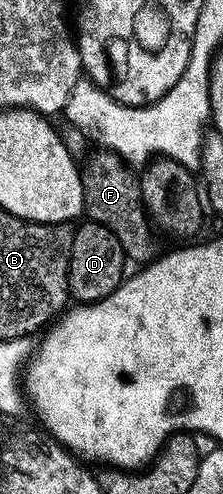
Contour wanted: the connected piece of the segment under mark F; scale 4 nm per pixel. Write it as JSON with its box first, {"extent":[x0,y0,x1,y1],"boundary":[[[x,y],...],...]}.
{"extent":[83,148,158,263],"boundary":[[[101,148],[88,162],[83,162],[84,179],[84,213],[91,220],[102,223],[122,243],[127,260],[147,263],[157,256],[158,250],[152,242],[153,226],[144,210],[144,200],[137,174],[133,172],[127,161],[110,149]]]}

